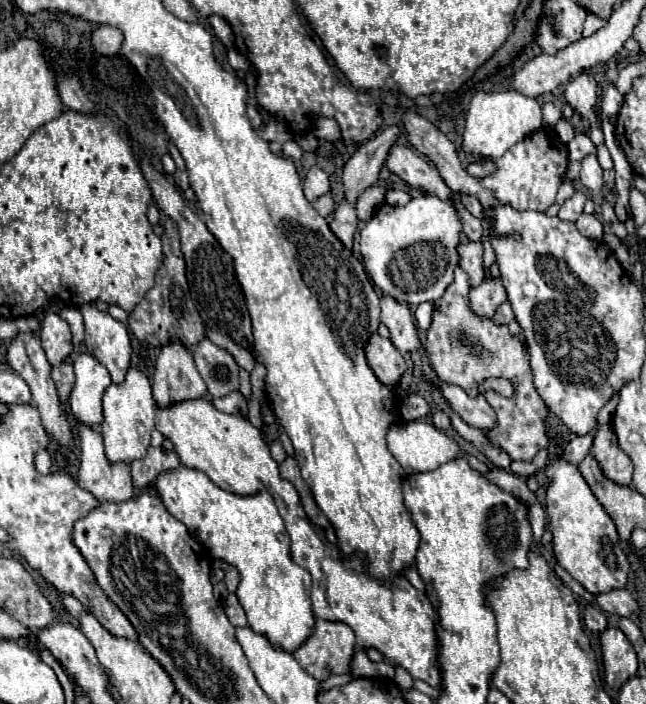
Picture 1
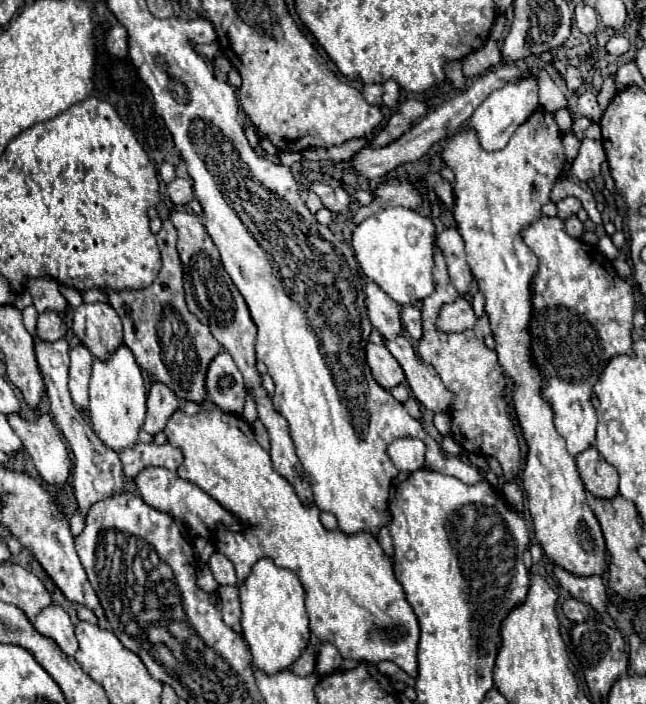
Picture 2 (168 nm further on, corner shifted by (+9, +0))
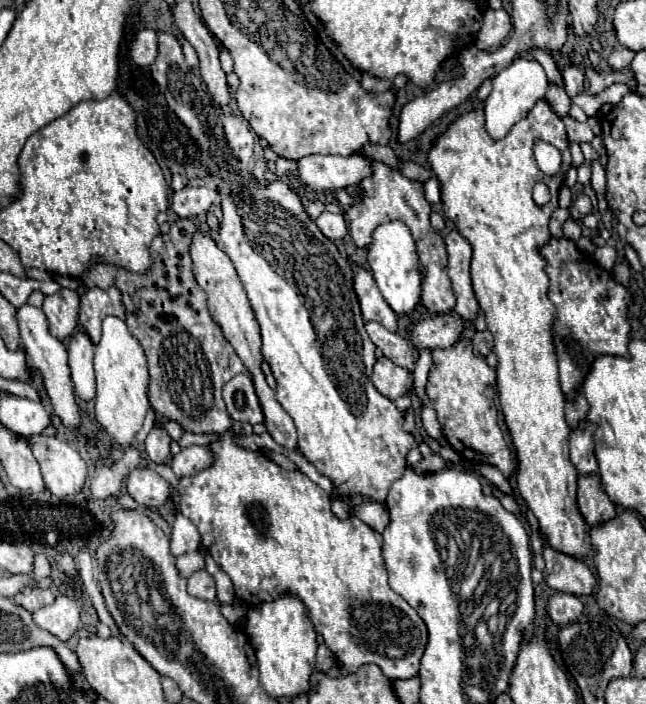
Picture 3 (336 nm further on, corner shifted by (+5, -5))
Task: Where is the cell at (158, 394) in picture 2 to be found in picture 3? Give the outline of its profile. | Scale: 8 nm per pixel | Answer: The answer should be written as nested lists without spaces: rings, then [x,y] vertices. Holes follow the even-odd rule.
[[[155,420],[147,440],[145,440],[145,450],[151,462],[155,464],[165,464],[169,460],[169,444],[171,444],[171,436],[165,432],[163,422]]]

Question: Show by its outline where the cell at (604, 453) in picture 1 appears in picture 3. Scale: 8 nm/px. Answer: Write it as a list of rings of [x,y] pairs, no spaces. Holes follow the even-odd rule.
[[[599,474],[579,476],[577,502],[579,502],[579,510],[589,526],[605,522],[617,514],[615,504],[609,500]]]

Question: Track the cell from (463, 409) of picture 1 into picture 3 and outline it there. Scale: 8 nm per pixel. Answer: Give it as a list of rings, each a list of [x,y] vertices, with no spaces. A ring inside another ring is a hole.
[[[367,322],[365,324],[367,328],[367,334],[369,338],[373,340],[375,346],[381,348],[383,356],[389,358],[391,362],[395,362],[397,366],[413,372],[415,370],[415,358],[413,358],[413,344],[399,336],[399,334],[393,334],[389,330],[385,330],[381,324],[377,322]]]

